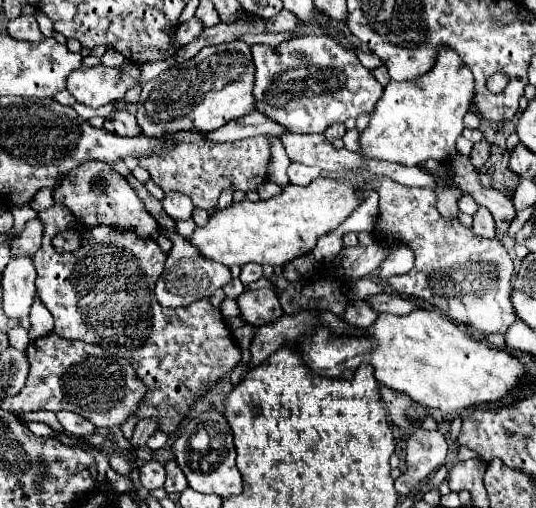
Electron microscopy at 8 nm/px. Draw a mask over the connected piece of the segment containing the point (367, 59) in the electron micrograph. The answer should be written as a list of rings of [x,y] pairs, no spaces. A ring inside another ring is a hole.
[[[355,48],[355,54],[357,54],[357,58],[361,60],[361,64],[363,64],[365,68],[369,68],[369,70],[375,70],[375,68],[383,66],[383,62],[381,62],[373,52],[365,52],[365,50],[361,50],[361,48]]]

